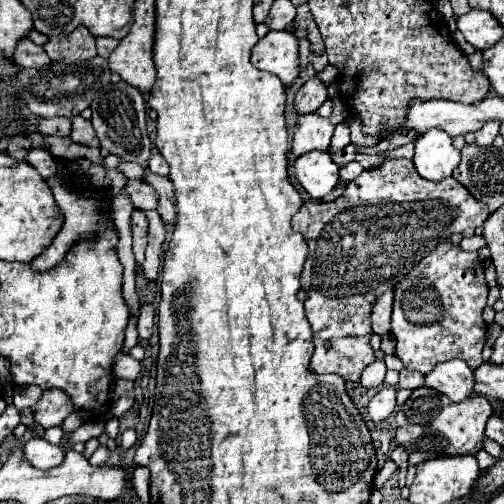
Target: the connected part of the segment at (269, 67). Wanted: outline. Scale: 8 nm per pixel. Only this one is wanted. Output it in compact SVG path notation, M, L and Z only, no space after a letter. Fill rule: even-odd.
M270 30L258 44L252 48L250 62L258 70L276 74L286 86L300 74L300 56L298 56L298 38L286 30Z

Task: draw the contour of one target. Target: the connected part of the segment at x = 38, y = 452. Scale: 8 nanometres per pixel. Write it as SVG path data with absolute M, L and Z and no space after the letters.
M32 438L24 446L24 456L34 468L48 470L48 468L56 468L56 464L60 464L60 460L64 458L64 448L50 444L44 438Z

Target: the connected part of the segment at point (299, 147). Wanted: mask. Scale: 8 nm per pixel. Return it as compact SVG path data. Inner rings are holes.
M340 96L330 98L332 114L322 118L318 114L302 114L296 118L296 128L292 136L292 154L302 156L312 150L328 150L334 126L344 122L346 118L346 104Z

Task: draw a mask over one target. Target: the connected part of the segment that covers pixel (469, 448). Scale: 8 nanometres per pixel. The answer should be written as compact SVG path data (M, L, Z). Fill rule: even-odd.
M416 388L406 404L402 404L396 412L396 444L406 448L410 458L408 464L416 466L430 458L440 456L462 456L462 454L476 454L482 450L484 442L484 428L488 418L492 416L492 404L488 398L468 398L462 402L452 402L444 394L432 388Z

